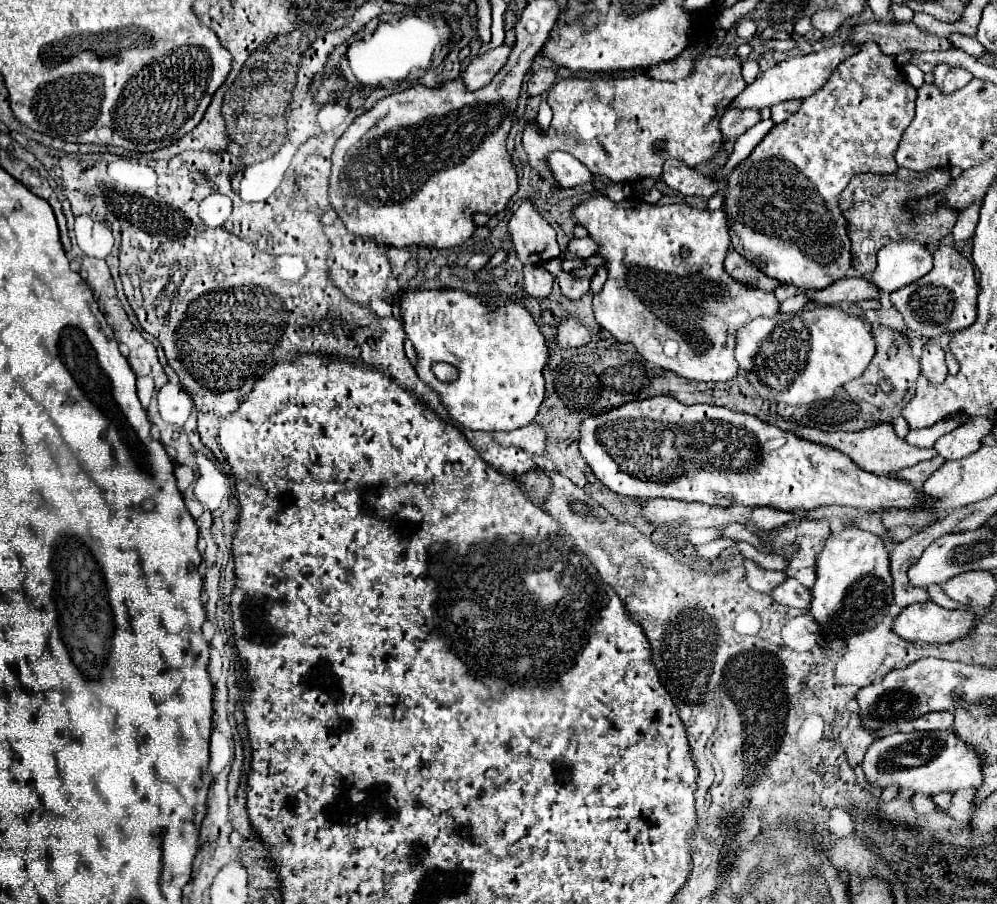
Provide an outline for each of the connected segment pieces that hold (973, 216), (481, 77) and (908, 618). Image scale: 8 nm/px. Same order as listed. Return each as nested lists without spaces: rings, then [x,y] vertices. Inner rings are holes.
[[[973,203],[958,212],[958,220],[956,220],[956,226],[952,230],[956,242],[966,242],[974,236],[974,228],[979,221],[980,207],[981,204]]]
[[[502,44],[502,46],[494,48],[494,50],[488,50],[488,52],[482,54],[482,56],[476,56],[476,58],[468,64],[466,72],[462,74],[464,84],[466,84],[470,90],[478,90],[478,88],[486,86],[486,84],[498,74],[498,70],[506,64],[510,52],[512,52],[512,46]]]
[[[922,602],[922,604],[910,604],[908,608],[902,610],[902,614],[896,618],[892,630],[914,644],[950,644],[962,636],[966,636],[974,624],[976,624],[976,614],[972,610],[964,610],[964,608],[956,608],[956,610],[948,610],[938,606],[936,602]]]

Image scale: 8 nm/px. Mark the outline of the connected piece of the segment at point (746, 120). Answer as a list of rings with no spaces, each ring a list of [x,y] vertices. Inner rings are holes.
[[[728,108],[720,120],[720,130],[724,140],[736,140],[750,126],[760,122],[760,110],[732,110]]]

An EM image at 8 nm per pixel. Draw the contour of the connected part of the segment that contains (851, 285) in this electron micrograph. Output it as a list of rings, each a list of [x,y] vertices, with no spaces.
[[[864,276],[860,278],[840,278],[838,282],[834,282],[832,286],[824,288],[824,290],[810,290],[806,292],[810,296],[810,300],[818,302],[818,304],[842,304],[842,302],[858,302],[858,300],[878,300],[880,298],[880,290]]]

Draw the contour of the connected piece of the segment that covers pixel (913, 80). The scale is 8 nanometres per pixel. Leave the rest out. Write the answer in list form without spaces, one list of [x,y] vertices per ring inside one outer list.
[[[909,64],[902,69],[902,72],[906,73],[906,80],[916,89],[924,83],[924,73],[917,66]]]

